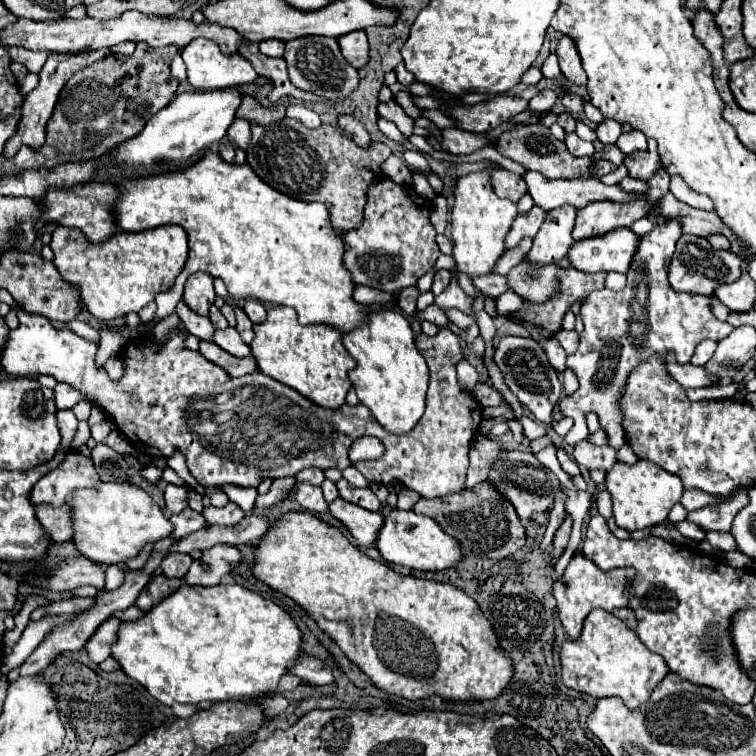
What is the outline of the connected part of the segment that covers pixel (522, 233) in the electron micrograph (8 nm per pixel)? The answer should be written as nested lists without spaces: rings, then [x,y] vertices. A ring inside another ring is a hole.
[[[533,206],[529,212],[519,214],[519,216],[515,218],[513,226],[511,226],[511,232],[509,232],[507,238],[505,238],[507,250],[513,248],[513,246],[517,246],[519,240],[525,238],[525,236],[535,238],[537,230],[539,230],[541,222],[547,218],[547,214],[549,214],[549,212],[547,212],[547,210],[539,210],[539,206]]]

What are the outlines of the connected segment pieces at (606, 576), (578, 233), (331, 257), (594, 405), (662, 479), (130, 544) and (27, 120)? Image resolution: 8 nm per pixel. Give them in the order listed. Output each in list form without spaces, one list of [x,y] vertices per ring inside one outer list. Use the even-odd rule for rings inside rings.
[[[581,554],[571,558],[569,566],[565,568],[563,578],[553,584],[553,596],[557,600],[559,618],[567,630],[567,634],[571,636],[571,640],[579,638],[579,634],[583,630],[583,622],[591,610],[603,608],[607,612],[613,612],[615,608],[627,608],[631,582],[633,582],[633,572],[629,568],[615,568],[609,572],[603,572]]]
[[[589,202],[589,206],[577,212],[573,240],[587,240],[595,236],[603,236],[615,228],[631,226],[635,220],[647,214],[647,202],[631,202],[631,204],[617,204],[617,202]]]
[[[207,152],[197,164],[193,164],[191,168],[183,170],[183,172],[173,172],[173,174],[163,174],[163,176],[151,176],[151,178],[139,178],[139,180],[131,180],[131,182],[125,182],[121,184],[121,198],[119,198],[119,204],[117,204],[117,210],[115,210],[115,216],[117,216],[117,222],[119,222],[119,228],[123,232],[143,232],[143,230],[149,230],[149,228],[155,228],[155,226],[161,226],[161,224],[179,224],[185,228],[187,236],[189,236],[189,260],[183,268],[183,272],[177,276],[177,282],[173,286],[173,290],[169,292],[163,292],[155,298],[155,304],[157,304],[157,312],[155,312],[155,318],[151,322],[145,324],[145,328],[151,332],[155,328],[155,324],[159,324],[163,318],[167,318],[173,310],[175,310],[175,304],[181,300],[181,294],[183,294],[183,284],[185,280],[195,274],[195,272],[207,272],[211,274],[213,278],[221,278],[231,294],[231,298],[235,300],[259,300],[259,302],[269,302],[269,304],[275,304],[275,306],[291,306],[295,308],[297,316],[299,316],[299,324],[307,326],[307,324],[325,324],[325,326],[331,326],[339,332],[351,332],[353,328],[359,328],[363,326],[367,320],[369,320],[369,308],[365,304],[359,304],[353,300],[353,290],[355,290],[355,282],[351,282],[351,274],[347,274],[347,268],[343,266],[343,236],[339,234],[339,230],[335,230],[331,226],[331,218],[329,218],[329,210],[327,206],[323,206],[321,202],[301,202],[301,200],[293,200],[285,194],[279,194],[275,188],[267,186],[261,178],[257,178],[257,174],[247,166],[237,166],[237,164],[227,164],[219,154],[215,152]]]
[[[669,220],[667,226],[641,236],[639,250],[627,272],[627,288],[621,292],[613,292],[609,288],[591,292],[581,304],[585,330],[579,336],[581,342],[577,352],[567,356],[567,368],[575,372],[579,388],[559,402],[561,412],[575,420],[573,428],[565,436],[567,444],[573,446],[585,438],[585,412],[597,412],[603,430],[609,434],[611,448],[619,450],[625,444],[625,436],[621,434],[621,396],[623,386],[627,384],[627,374],[631,374],[631,370],[635,370],[635,366],[645,362],[651,354],[659,354],[663,360],[667,354],[673,354],[677,364],[687,364],[701,340],[721,340],[731,334],[733,326],[717,320],[711,312],[713,296],[677,292],[667,282],[667,266],[671,266],[679,236],[681,228],[677,220]]]
[[[639,460],[633,466],[617,462],[607,472],[605,486],[613,500],[613,514],[615,514],[617,526],[629,532],[639,530],[639,528],[649,528],[667,520],[669,510],[673,508],[673,504],[681,500],[681,494],[683,494],[683,484],[677,474],[671,474],[663,470],[661,466],[655,466],[647,460]]]
[[[99,482],[95,488],[75,490],[69,504],[75,516],[73,540],[77,550],[99,564],[123,564],[139,556],[147,544],[155,544],[173,532],[171,520],[151,496],[129,482]]]
[[[97,50],[95,54],[49,54],[45,66],[43,66],[41,72],[39,72],[39,84],[37,84],[37,88],[33,88],[29,94],[25,94],[25,100],[23,100],[23,104],[21,104],[21,108],[19,108],[21,118],[19,118],[19,124],[17,124],[17,134],[13,134],[13,136],[7,140],[3,154],[5,154],[7,158],[11,158],[11,154],[17,154],[17,150],[19,150],[21,144],[27,144],[27,146],[31,146],[31,148],[43,146],[46,136],[47,120],[51,118],[51,114],[53,114],[55,108],[55,102],[57,102],[57,96],[59,96],[59,92],[63,90],[63,86],[67,84],[67,80],[69,80],[75,72],[83,70],[85,66],[89,66],[89,64],[93,64],[93,62],[103,60],[103,58],[109,56],[109,54],[111,54],[111,50]]]

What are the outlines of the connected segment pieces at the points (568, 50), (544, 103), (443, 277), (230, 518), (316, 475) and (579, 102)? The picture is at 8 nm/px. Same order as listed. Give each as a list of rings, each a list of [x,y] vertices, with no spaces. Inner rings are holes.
[[[563,36],[557,44],[557,58],[559,58],[559,66],[561,66],[561,72],[563,76],[573,82],[573,84],[579,84],[579,86],[585,86],[587,84],[587,74],[581,66],[581,58],[579,58],[579,52],[577,52],[577,46],[575,42],[569,38],[569,36]]]
[[[543,90],[543,92],[539,92],[535,98],[531,98],[531,100],[529,100],[527,110],[523,110],[521,114],[517,114],[517,116],[513,118],[513,122],[515,122],[515,124],[527,122],[527,120],[529,120],[529,118],[533,118],[535,114],[549,112],[553,104],[555,104],[555,92],[551,92],[551,90]]]
[[[437,270],[437,272],[435,272],[435,278],[433,278],[431,292],[437,296],[437,294],[441,294],[447,286],[449,286],[449,270]]]
[[[229,502],[227,506],[223,508],[215,508],[215,506],[207,506],[203,508],[203,516],[209,524],[221,524],[221,526],[235,526],[243,516],[245,512],[235,504],[235,502]]]
[[[307,468],[307,470],[301,470],[295,476],[295,480],[297,480],[297,484],[307,482],[307,484],[313,484],[313,486],[321,486],[325,476],[323,476],[323,470],[319,470],[319,468]]]
[[[569,94],[563,98],[563,106],[571,114],[583,114],[583,96],[581,94]]]

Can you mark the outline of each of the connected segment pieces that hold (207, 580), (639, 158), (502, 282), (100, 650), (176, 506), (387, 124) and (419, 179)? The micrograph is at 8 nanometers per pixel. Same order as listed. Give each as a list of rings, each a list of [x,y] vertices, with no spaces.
[[[213,546],[195,560],[183,578],[191,586],[217,586],[221,578],[233,572],[243,560],[243,554],[235,546]]]
[[[647,140],[647,150],[637,150],[627,154],[623,164],[629,168],[629,176],[643,180],[649,180],[657,170],[663,168],[663,164],[659,162],[655,140]]]
[[[499,274],[473,278],[473,284],[477,286],[477,290],[481,290],[487,296],[501,296],[503,292],[511,290],[509,284],[507,284],[507,276],[499,276]]]
[[[111,616],[111,618],[107,618],[107,620],[95,630],[95,634],[87,640],[85,648],[87,648],[87,652],[89,652],[89,658],[91,658],[95,664],[101,664],[105,658],[111,656],[111,646],[115,644],[115,636],[117,636],[121,624],[123,624],[123,620]]]
[[[167,484],[163,496],[165,496],[165,504],[167,504],[169,514],[179,514],[187,506],[187,488],[185,486]]]
[[[378,116],[377,125],[379,130],[381,130],[381,132],[388,138],[397,142],[407,141],[407,137],[399,131],[399,129],[393,122],[385,120],[384,118]]]
[[[413,170],[413,184],[415,184],[415,192],[419,194],[419,196],[423,196],[423,198],[427,198],[427,200],[435,200],[437,198],[437,192],[429,186],[429,182],[427,182],[427,176],[423,174],[423,172],[417,172],[417,170]]]

